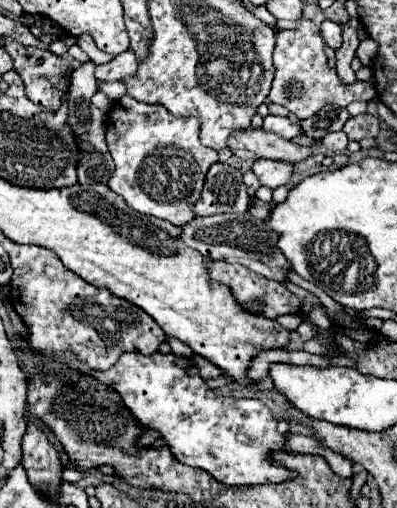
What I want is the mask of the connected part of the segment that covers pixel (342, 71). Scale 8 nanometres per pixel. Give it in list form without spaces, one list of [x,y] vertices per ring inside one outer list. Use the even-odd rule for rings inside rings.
[[[340,24],[342,26],[342,46],[336,50],[336,70],[338,70],[338,76],[346,82],[346,84],[352,84],[356,82],[356,76],[354,76],[354,70],[350,68],[350,62],[356,54],[356,48],[358,48],[358,36],[356,36],[356,28],[350,28],[346,24]]]

